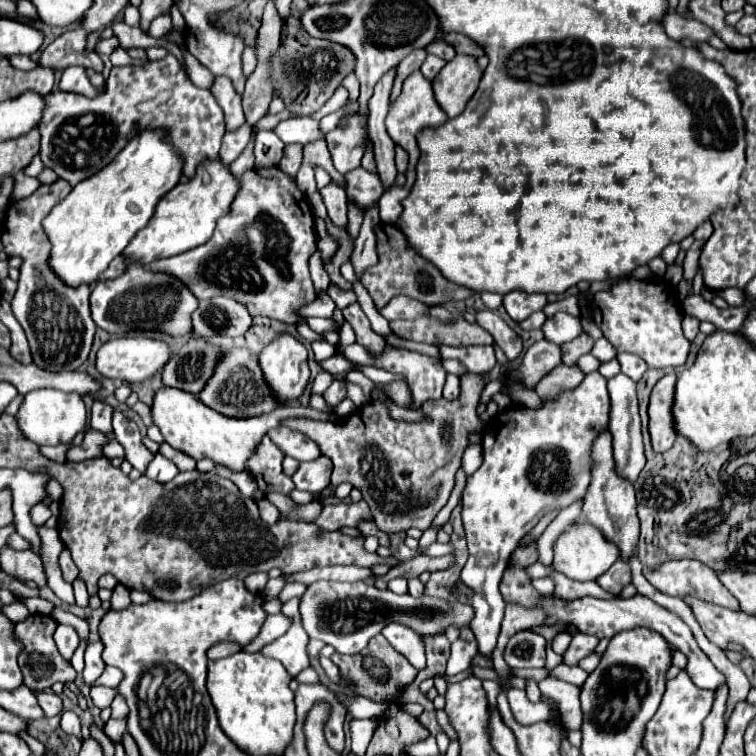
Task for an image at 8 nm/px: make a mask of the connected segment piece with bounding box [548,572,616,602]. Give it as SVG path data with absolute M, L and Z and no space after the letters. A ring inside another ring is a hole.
M550 572L550 576L554 580L554 592L550 594L552 598L556 600L562 600L562 602L570 602L574 598L582 598L582 596L592 596L592 598L616 598L612 594L608 594L606 590L602 590L596 582L578 582L578 580L572 580L560 572Z

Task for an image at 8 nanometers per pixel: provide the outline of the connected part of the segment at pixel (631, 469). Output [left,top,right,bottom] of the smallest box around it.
[608,374,646,482]

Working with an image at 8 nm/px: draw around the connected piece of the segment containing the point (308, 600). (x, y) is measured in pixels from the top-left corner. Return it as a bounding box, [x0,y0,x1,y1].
[300,582,474,654]

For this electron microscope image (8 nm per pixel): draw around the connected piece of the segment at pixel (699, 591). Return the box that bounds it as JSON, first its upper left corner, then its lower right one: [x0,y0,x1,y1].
[644,560,740,610]

